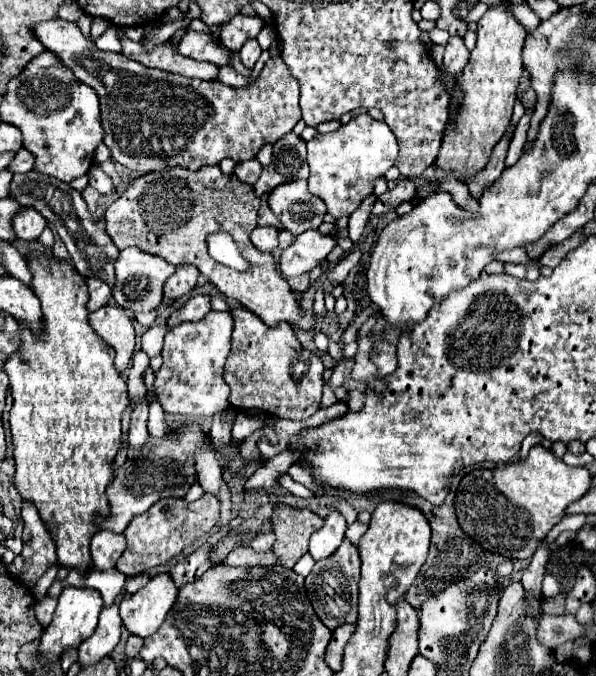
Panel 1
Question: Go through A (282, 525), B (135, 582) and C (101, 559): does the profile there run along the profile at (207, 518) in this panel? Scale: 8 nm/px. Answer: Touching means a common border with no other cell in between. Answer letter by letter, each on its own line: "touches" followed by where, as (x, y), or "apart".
A: apart
B: touches (137, 573)
C: touches (124, 550)

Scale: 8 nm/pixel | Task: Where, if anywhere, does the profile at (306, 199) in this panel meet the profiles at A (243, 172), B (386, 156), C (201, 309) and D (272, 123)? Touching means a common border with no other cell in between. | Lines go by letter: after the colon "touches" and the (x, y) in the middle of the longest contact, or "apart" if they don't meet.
A: apart
B: touches (317, 195)
C: apart
D: apart

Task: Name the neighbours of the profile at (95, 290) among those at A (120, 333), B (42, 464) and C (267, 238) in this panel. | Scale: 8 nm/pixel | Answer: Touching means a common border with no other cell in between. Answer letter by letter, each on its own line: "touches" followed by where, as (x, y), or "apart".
A: touches (99, 307)
B: touches (88, 296)
C: apart

